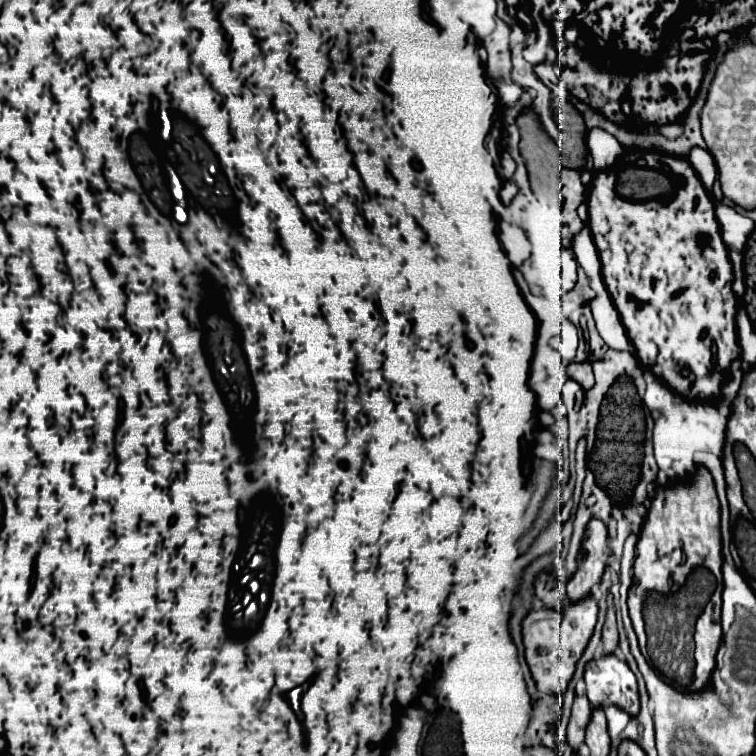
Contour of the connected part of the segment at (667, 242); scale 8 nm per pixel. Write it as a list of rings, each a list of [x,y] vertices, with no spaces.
[[[662,154],[664,164],[670,168],[670,172],[682,182],[676,186],[672,198],[662,198],[662,200],[648,200],[648,202],[630,202],[630,200],[622,200],[616,192],[616,176],[612,170],[598,170],[596,176],[590,182],[590,192],[588,192],[588,228],[592,232],[592,240],[594,246],[598,250],[598,258],[602,264],[602,278],[606,284],[608,294],[612,296],[612,302],[622,318],[622,324],[628,332],[628,338],[632,340],[634,348],[636,348],[636,356],[638,360],[648,366],[658,378],[662,378],[664,382],[668,382],[668,386],[672,386],[672,390],[676,390],[680,396],[684,396],[684,400],[712,400],[720,396],[720,386],[722,386],[722,370],[730,368],[730,362],[734,358],[740,356],[740,348],[736,342],[736,324],[734,324],[734,316],[736,316],[736,296],[732,292],[732,264],[728,260],[728,250],[720,238],[720,226],[716,222],[716,214],[714,214],[714,202],[708,194],[708,190],[704,188],[702,180],[698,178],[696,170],[690,166],[688,160],[684,158],[676,158],[670,154]]]

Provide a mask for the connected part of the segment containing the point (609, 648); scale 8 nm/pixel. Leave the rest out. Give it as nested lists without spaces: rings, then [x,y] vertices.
[[[609,593],[607,597],[606,622],[602,628],[602,638],[604,638],[604,652],[614,652],[616,644],[619,643],[616,615],[613,604],[613,597]]]

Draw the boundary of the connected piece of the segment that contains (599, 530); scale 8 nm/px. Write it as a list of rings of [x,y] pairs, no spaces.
[[[592,518],[588,522],[588,530],[582,544],[584,556],[578,562],[574,576],[568,580],[568,598],[572,602],[588,596],[592,586],[600,582],[600,576],[606,568],[606,560],[610,556],[606,534],[606,526],[598,518]]]

